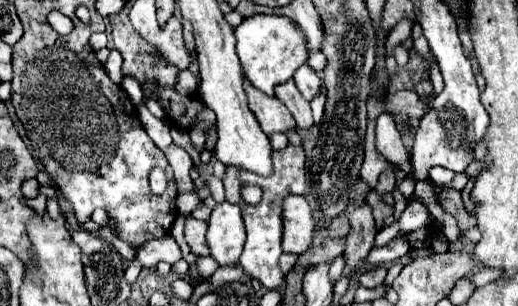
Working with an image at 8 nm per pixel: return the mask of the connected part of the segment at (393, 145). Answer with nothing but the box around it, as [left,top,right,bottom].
[375,112,411,168]

